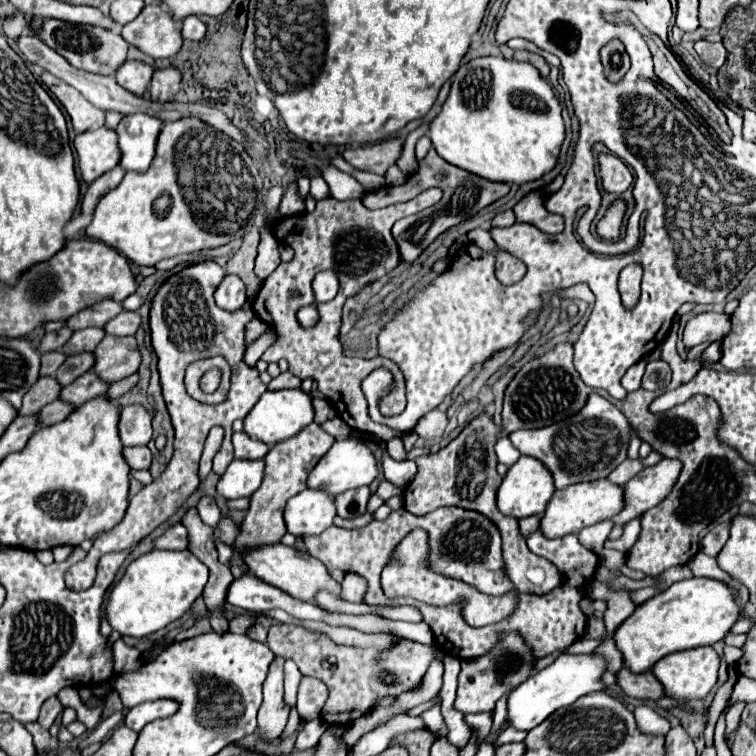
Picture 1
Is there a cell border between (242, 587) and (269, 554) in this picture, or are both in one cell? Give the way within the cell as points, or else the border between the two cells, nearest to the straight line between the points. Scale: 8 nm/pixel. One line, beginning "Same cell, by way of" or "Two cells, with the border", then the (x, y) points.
Two cells, with the border (248, 572), (264, 581), (264, 583), (268, 583), (273, 588), (289, 593), (296, 599), (315, 604)

